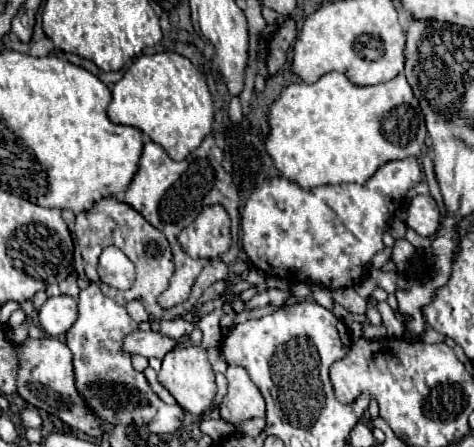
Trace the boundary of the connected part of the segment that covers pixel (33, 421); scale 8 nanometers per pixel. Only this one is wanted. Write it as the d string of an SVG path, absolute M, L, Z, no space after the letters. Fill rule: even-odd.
M30 408L20 410L20 420L22 420L24 426L30 426L30 428L42 428L42 416L40 416L36 410L30 410Z

